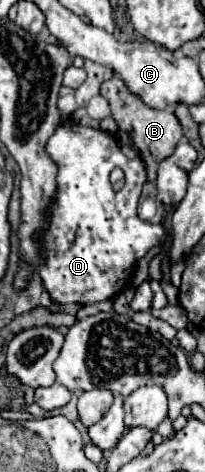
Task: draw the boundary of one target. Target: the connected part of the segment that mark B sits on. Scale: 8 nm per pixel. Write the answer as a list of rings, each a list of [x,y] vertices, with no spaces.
[[[116,75],[102,83],[100,95],[108,99],[108,103],[110,103],[110,115],[112,115],[114,121],[118,123],[118,129],[120,129],[120,131],[126,131],[126,133],[134,139],[134,143],[138,145],[138,149],[140,149],[140,153],[142,153],[142,159],[144,159],[144,163],[146,163],[146,169],[148,169],[148,181],[154,183],[154,181],[156,181],[158,163],[160,163],[162,159],[166,159],[168,155],[172,155],[174,145],[176,145],[176,143],[180,141],[180,137],[182,137],[182,127],[180,127],[178,119],[176,119],[174,113],[168,111],[168,109],[160,111],[160,109],[152,109],[152,107],[144,105],[136,95],[132,95],[132,93],[128,91],[128,87],[124,85],[124,81],[118,79]]]

